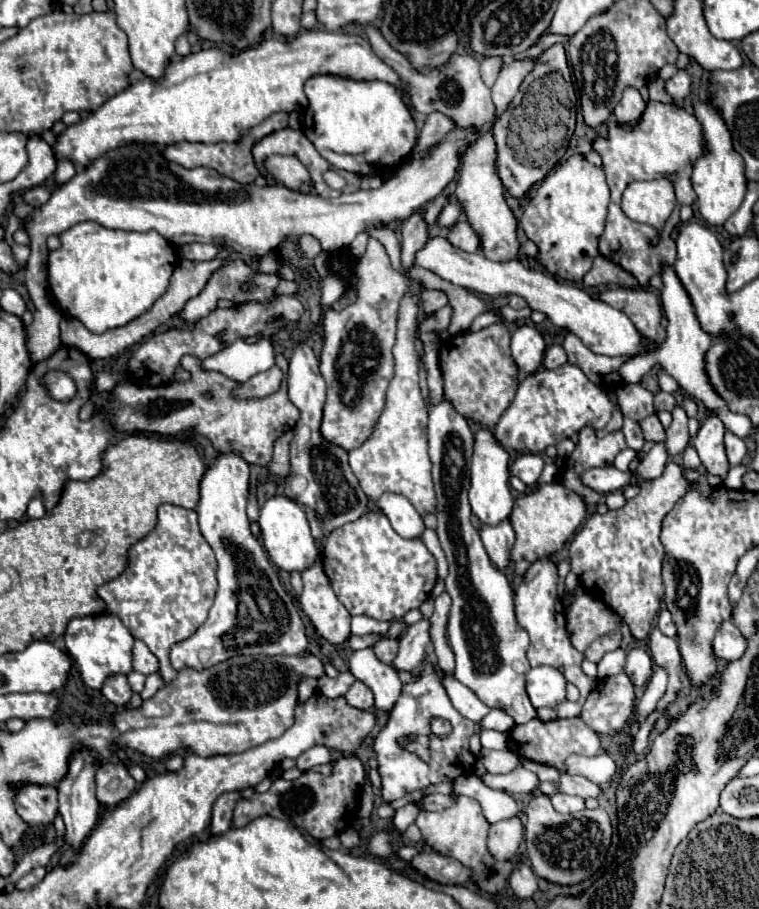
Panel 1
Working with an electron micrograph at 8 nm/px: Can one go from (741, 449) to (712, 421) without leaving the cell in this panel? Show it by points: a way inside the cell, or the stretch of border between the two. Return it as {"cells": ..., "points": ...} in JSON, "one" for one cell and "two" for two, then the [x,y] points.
{"cells":"two","points":[[726,431],[724,435],[724,445],[727,458],[729,459],[729,462],[731,463],[732,467]]}

